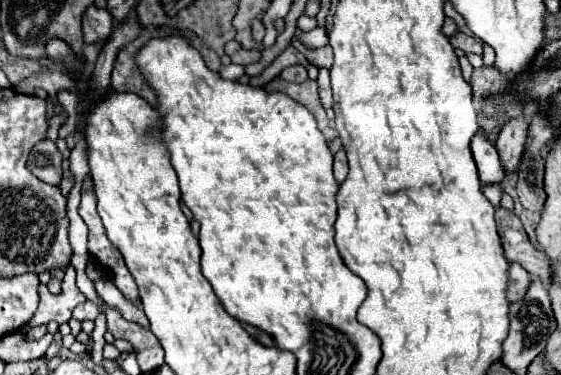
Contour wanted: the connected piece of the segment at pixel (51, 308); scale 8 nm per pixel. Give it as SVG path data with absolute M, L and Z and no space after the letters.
M69 265L65 271L65 279L63 279L63 291L59 295L51 295L45 285L39 285L39 295L41 295L39 307L37 307L35 315L31 317L29 325L25 325L21 329L21 333L25 333L27 329L31 329L35 325L47 325L49 321L65 323L71 319L73 307L85 301L85 295L75 285L75 275L77 275L75 267Z

